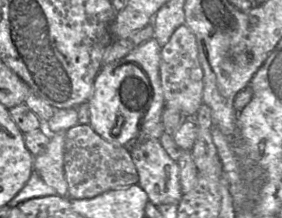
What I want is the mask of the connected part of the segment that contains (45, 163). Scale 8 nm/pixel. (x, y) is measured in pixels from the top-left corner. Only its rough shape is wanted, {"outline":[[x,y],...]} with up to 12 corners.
{"outline":[[65,132],[51,134],[34,169],[61,197],[64,174]]}

